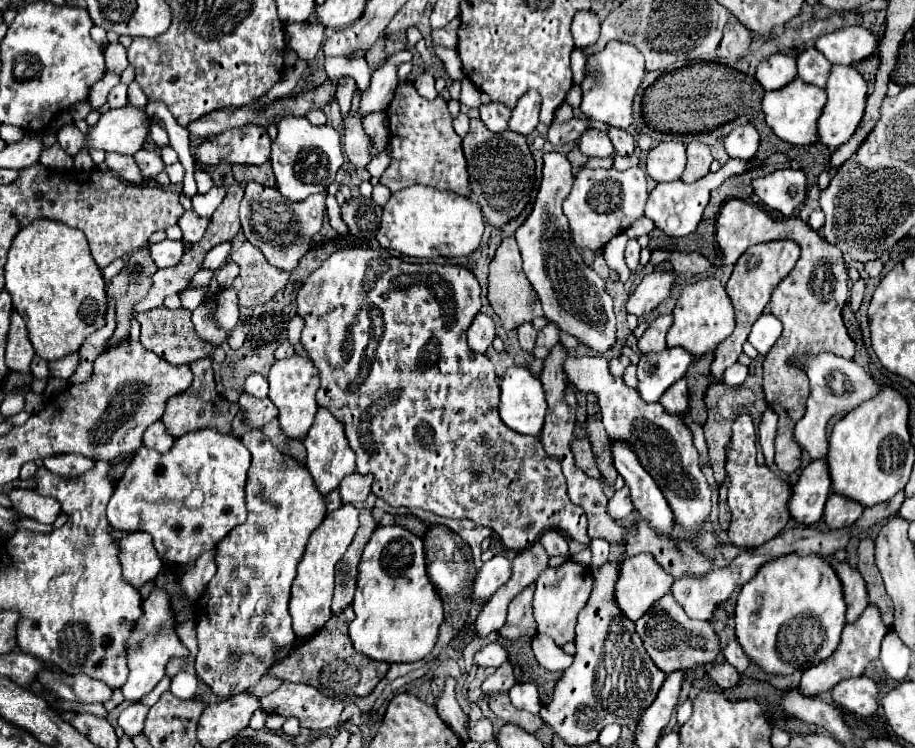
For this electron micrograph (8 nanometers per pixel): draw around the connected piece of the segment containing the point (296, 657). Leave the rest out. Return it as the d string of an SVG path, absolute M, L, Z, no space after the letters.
M347 606L341 614L333 616L319 634L305 640L287 658L277 662L269 674L275 678L281 678L281 680L287 680L287 682L311 684L311 686L319 688L321 692L327 692L329 696L335 696L339 700L345 700L347 696L361 696L361 698L369 696L373 692L373 688L387 674L389 664L369 660L367 656L355 652L355 648L349 640L349 634L347 634L347 626L351 624L351 620L353 620L353 608Z

